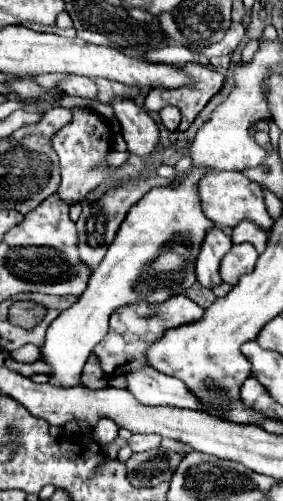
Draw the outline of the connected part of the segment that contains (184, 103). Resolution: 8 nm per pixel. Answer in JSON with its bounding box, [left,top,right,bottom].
[144,64,226,132]

